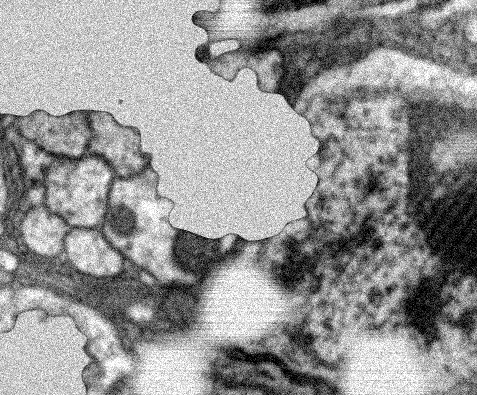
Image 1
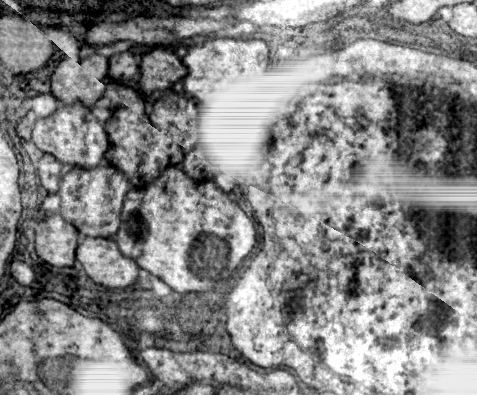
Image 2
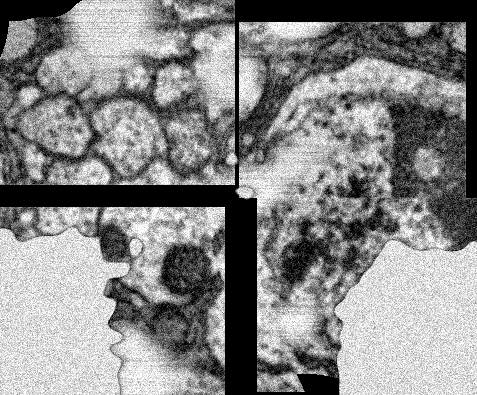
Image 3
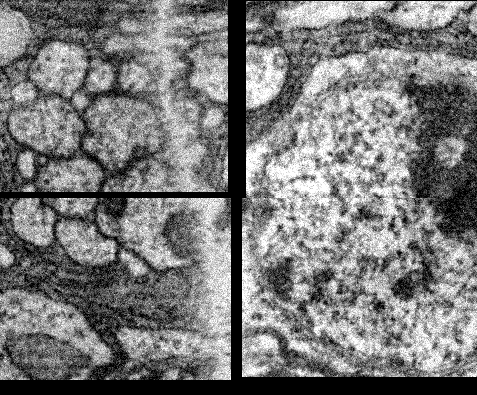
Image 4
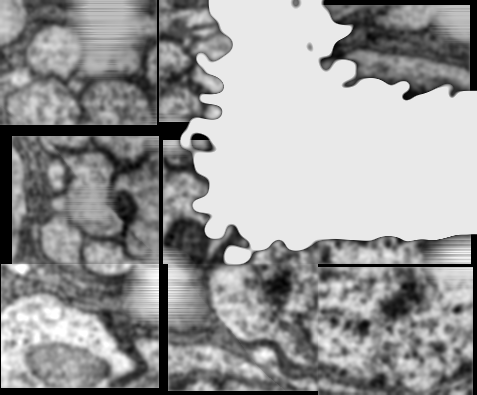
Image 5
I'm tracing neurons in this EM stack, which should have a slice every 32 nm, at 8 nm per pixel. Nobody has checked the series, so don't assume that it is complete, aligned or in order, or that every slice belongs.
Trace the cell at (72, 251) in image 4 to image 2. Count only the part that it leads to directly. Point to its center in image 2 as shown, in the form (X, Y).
(103, 261)

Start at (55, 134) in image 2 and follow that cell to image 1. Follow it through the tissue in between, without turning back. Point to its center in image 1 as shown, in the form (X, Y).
(56, 123)

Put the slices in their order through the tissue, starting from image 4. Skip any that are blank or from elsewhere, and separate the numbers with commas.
4, 5, 2, 3, 1

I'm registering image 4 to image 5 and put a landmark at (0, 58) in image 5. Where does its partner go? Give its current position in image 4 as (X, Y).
(3, 76)

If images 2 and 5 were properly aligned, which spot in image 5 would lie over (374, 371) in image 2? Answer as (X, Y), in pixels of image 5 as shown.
(345, 354)

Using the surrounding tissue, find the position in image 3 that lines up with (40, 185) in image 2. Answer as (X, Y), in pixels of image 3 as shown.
(25, 175)

